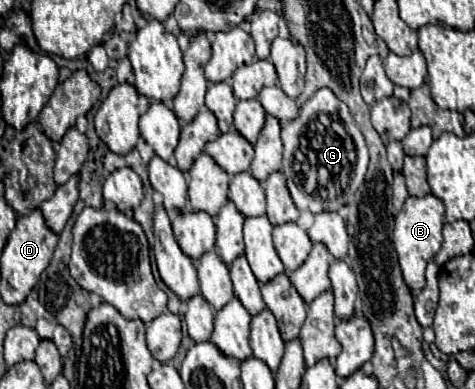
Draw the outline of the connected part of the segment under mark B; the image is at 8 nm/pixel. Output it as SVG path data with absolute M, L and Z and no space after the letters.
M431 193L425 197L407 197L401 211L395 217L395 231L393 231L393 245L399 255L399 265L403 271L403 279L409 289L423 289L425 285L425 267L429 259L435 257L435 253L441 249L443 237L443 215L445 207L443 201Z

